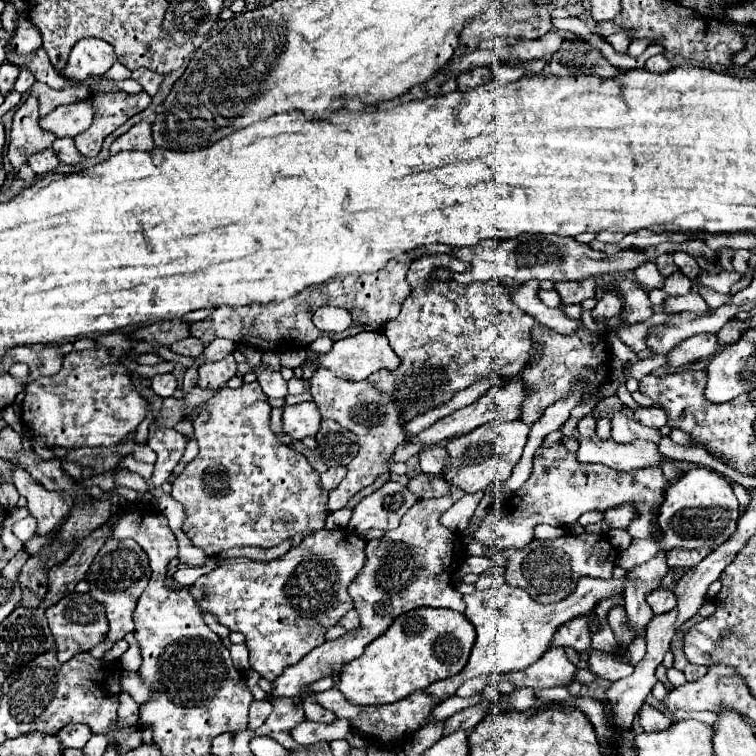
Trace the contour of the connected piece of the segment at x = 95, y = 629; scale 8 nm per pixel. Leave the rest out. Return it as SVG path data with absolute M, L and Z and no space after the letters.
M89 593L67 595L65 599L61 599L61 603L49 607L49 611L45 615L47 615L47 621L49 621L49 629L55 637L55 643L57 643L57 649L59 649L57 659L61 663L73 659L77 653L91 651L95 645L99 645L105 639L105 635L109 631L105 607L99 601L95 601Z

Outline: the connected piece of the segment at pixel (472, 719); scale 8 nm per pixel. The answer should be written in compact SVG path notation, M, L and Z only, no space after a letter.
M483 701L483 703L479 703L479 705L473 705L473 707L467 707L467 709L455 713L453 717L449 717L449 719L445 721L443 735L451 735L451 733L457 731L459 727L465 729L465 731L471 731L471 729L487 715L489 705L491 705L491 701Z

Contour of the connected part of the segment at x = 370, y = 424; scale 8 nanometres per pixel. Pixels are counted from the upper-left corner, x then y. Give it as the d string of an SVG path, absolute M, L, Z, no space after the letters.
M319 367L311 377L311 395L317 407L323 411L323 419L333 419L359 437L357 457L349 463L347 475L339 487L329 493L329 511L343 509L355 493L369 487L383 473L405 475L405 463L393 463L395 447L403 443L397 441L397 431L401 429L401 411L393 397L377 391L371 381L345 381L323 367Z

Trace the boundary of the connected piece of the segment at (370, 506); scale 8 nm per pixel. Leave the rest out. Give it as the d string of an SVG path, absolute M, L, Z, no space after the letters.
M389 481L373 495L359 501L349 521L349 531L361 535L367 529L395 529L401 517L417 503L417 497L401 483Z

